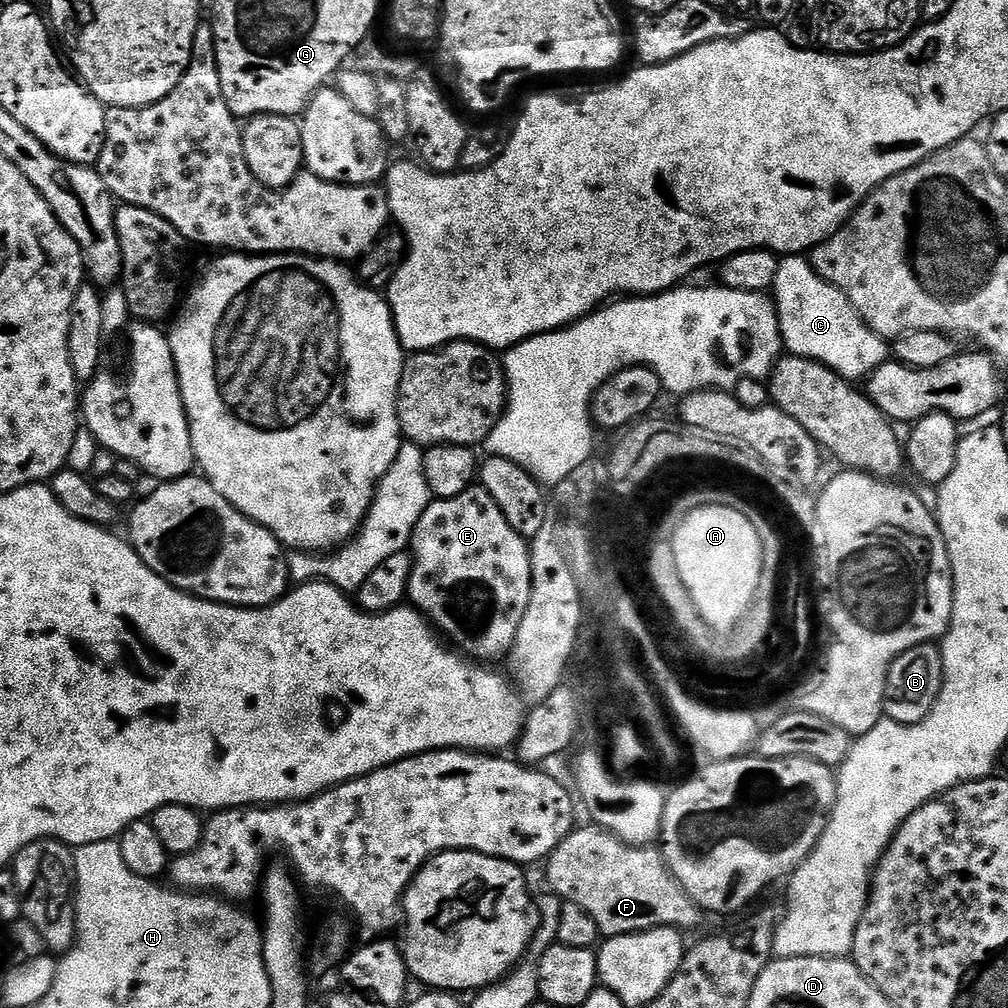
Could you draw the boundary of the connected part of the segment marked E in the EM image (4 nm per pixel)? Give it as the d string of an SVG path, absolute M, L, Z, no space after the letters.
M479 486L470 487L454 498L433 499L422 518L418 518L418 526L414 526L410 551L412 573L407 599L411 607L428 617L441 637L451 641L465 657L476 662L503 661L512 650L518 626L530 603L531 550L529 541L506 522L502 510L498 510L498 502Z

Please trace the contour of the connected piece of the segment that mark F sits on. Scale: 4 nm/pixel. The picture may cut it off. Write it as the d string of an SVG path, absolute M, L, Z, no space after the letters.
M573 827L572 833L553 850L546 861L548 884L561 901L577 904L594 918L601 937L625 936L631 932L649 932L651 928L679 928L687 930L699 922L701 909L688 897L686 890L672 877L668 863L664 861L663 851L656 846L628 844L618 839L613 832L605 828Z

